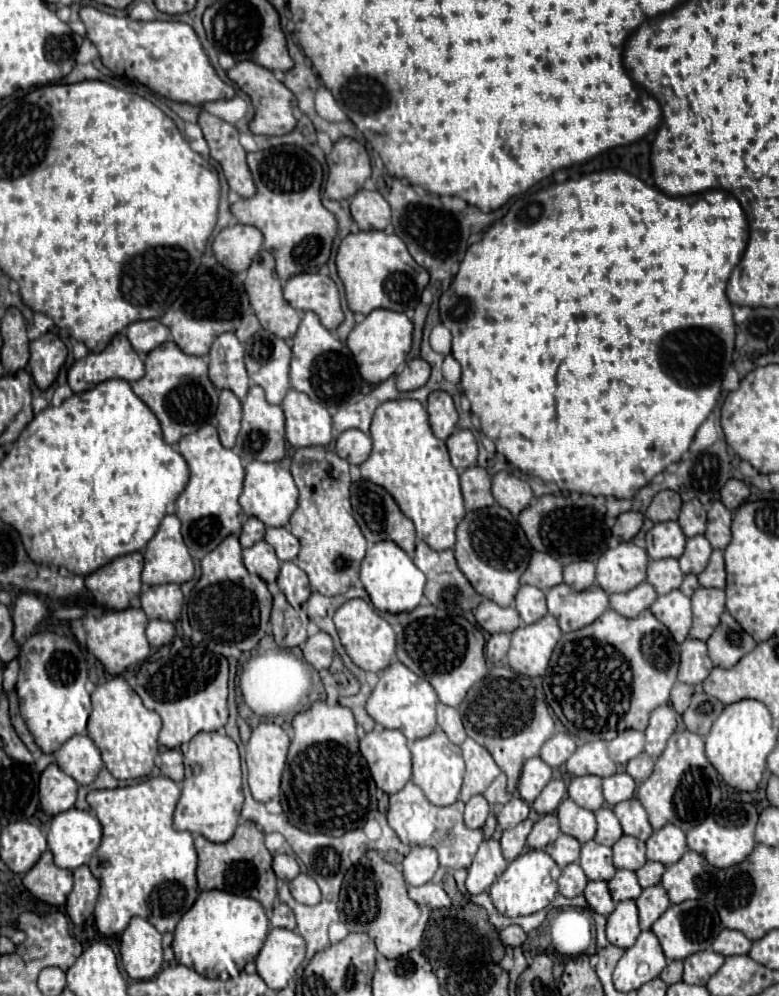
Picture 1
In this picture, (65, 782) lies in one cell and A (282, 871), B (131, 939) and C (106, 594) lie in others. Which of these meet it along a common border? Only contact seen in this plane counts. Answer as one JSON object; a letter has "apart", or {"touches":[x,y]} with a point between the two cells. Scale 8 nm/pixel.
{"A":"apart","B":"apart","C":"apart"}

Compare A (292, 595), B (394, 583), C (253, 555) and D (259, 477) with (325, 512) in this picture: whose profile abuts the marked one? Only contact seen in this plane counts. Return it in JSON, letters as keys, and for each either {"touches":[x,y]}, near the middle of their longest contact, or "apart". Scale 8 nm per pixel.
{"A":{"touches":[305,573]},"B":{"touches":[364,555]},"C":"apart","D":{"touches":[297,493]}}

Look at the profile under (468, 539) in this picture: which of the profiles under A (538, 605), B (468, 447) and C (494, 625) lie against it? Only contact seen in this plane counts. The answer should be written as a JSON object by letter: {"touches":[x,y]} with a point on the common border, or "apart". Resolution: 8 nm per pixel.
{"A":{"touches":[514,597]},"B":"apart","C":{"touches":[499,604]}}

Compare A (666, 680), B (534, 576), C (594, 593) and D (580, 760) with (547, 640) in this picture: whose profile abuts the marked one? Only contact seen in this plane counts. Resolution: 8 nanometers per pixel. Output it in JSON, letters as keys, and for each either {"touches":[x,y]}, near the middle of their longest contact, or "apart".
{"A":{"touches":[550,655]},"B":"apart","C":{"touches":[555,619]},"D":"apart"}

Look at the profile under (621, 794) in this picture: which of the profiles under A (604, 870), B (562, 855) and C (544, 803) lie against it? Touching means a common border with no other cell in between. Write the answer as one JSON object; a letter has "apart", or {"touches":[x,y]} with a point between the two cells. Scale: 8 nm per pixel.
{"A":"apart","B":"apart","C":"apart"}

